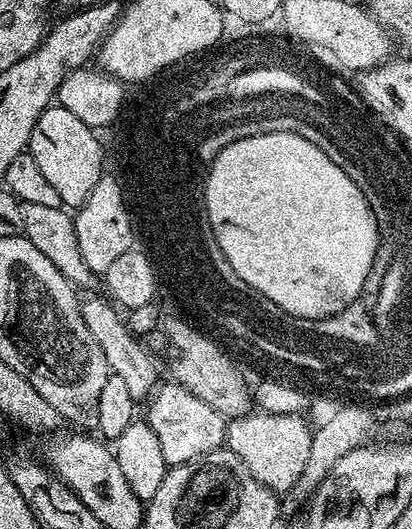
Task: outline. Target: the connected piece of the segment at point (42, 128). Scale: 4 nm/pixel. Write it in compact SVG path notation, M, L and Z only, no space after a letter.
M58 104L48 106L46 112L37 120L37 124L33 124L29 153L33 160L37 160L42 174L57 191L57 196L61 196L64 207L83 206L89 192L93 192L97 180L104 177L103 146L95 134L98 133L92 127L77 120L73 112Z

